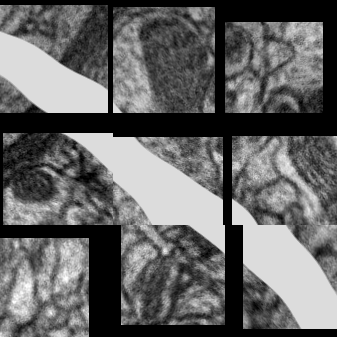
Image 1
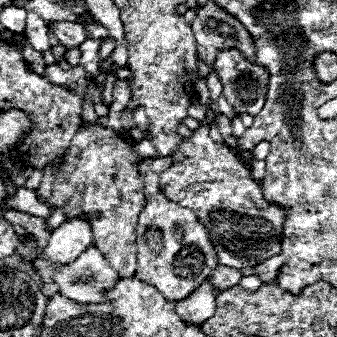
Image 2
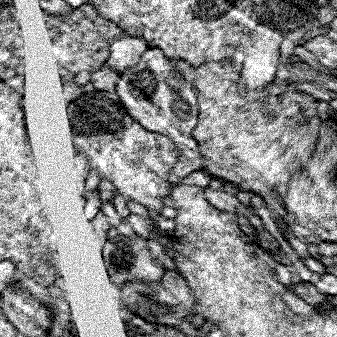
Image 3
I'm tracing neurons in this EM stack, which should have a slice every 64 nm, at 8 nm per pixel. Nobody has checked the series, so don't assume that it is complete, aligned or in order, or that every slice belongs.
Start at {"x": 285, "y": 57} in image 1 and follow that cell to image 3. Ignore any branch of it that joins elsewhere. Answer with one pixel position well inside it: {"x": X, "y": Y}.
{"x": 126, "y": 53}

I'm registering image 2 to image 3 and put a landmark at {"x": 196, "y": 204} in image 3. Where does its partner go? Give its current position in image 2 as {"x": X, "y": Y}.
{"x": 162, "y": 122}

